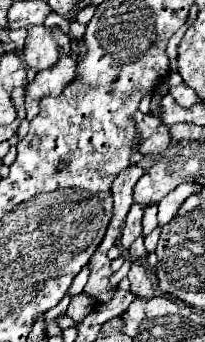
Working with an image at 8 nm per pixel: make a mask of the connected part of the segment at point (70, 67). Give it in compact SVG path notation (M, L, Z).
M60 47L60 60L58 66L44 70L36 74L34 82L26 86L26 110L28 110L28 120L32 120L40 108L40 100L44 96L58 96L62 90L76 80L76 60L66 56L66 52Z

